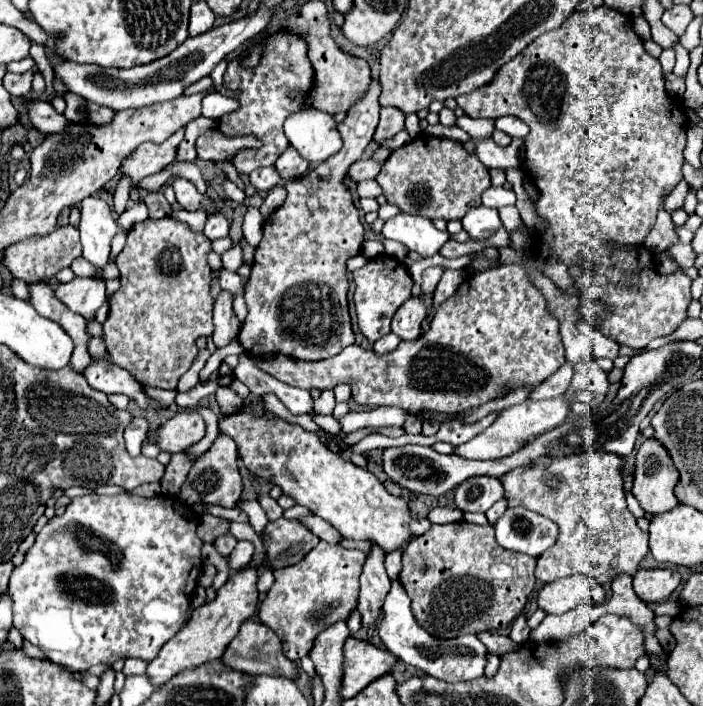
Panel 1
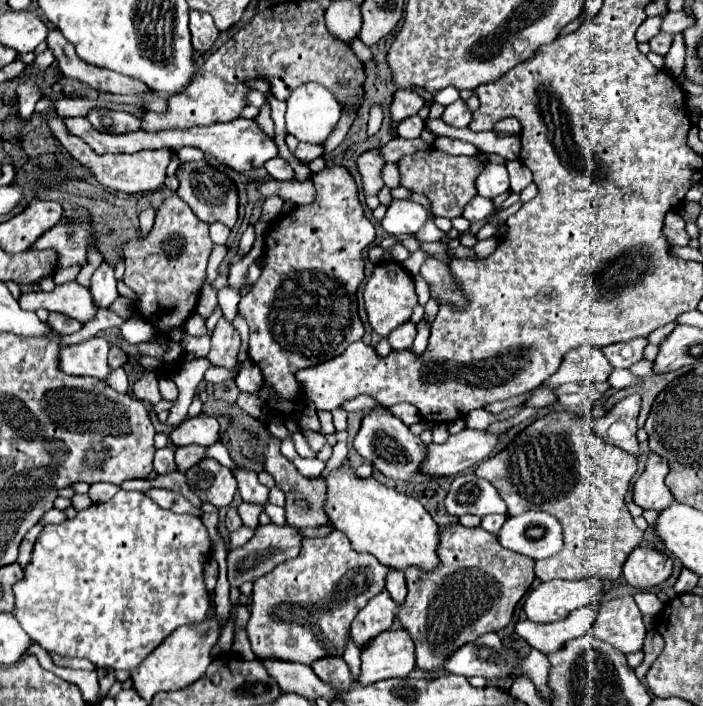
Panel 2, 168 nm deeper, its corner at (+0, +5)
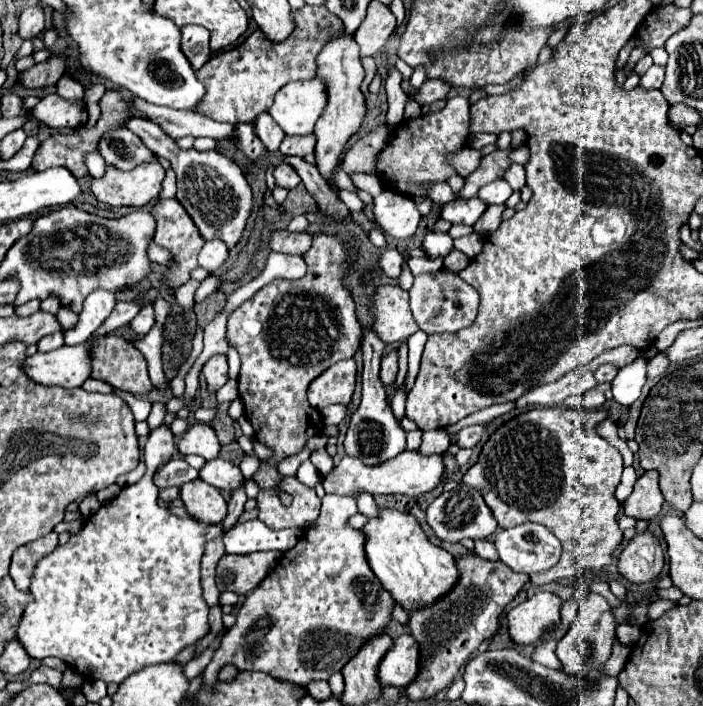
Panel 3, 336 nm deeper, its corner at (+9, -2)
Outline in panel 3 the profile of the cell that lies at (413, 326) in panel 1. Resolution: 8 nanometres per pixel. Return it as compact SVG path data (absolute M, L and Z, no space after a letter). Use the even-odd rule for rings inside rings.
M391 351L387 357L383 357L379 377L385 387L395 381L395 377L397 377L397 351Z

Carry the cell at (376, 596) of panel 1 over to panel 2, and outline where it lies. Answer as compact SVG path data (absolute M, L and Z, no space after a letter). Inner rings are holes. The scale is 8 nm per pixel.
M388 590L368 600L368 604L360 610L360 614L352 622L352 638L358 644L358 648L362 648L368 640L378 636L380 632L388 630L392 626L396 610L398 604L392 600Z

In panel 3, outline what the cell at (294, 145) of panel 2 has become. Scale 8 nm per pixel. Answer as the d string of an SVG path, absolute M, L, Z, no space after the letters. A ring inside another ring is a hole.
M287 135L285 139L283 139L283 143L281 143L281 153L283 155L297 155L297 157L303 157L303 155L309 155L309 153L313 153L313 149L315 149L315 135L301 135L301 137L297 137L297 135Z

